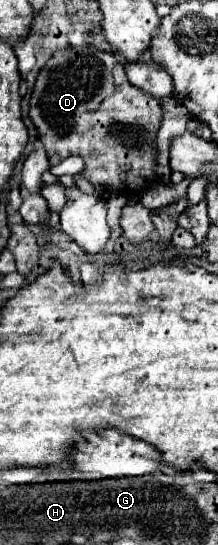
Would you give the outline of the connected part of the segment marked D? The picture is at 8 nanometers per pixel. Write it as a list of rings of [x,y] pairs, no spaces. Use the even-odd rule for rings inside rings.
[[[90,46],[58,50],[38,74],[30,100],[30,118],[38,130],[52,166],[60,164],[60,160],[72,154],[82,156],[86,164],[86,168],[80,172],[82,178],[94,186],[100,186],[102,190],[120,192],[124,196],[138,196],[158,180],[156,134],[162,122],[162,106],[156,98],[140,88],[134,88],[126,80],[124,64],[112,52],[102,52],[100,48]]]

